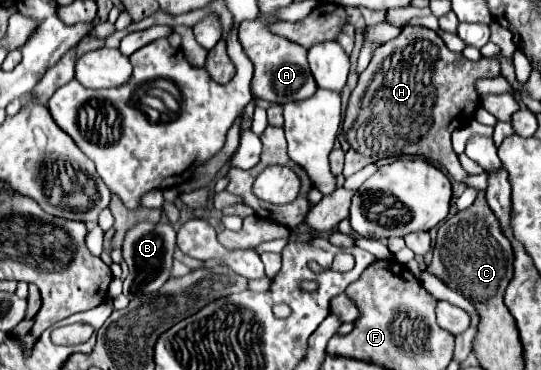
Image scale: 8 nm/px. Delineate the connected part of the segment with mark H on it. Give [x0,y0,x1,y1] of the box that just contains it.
[339,27,501,181]

